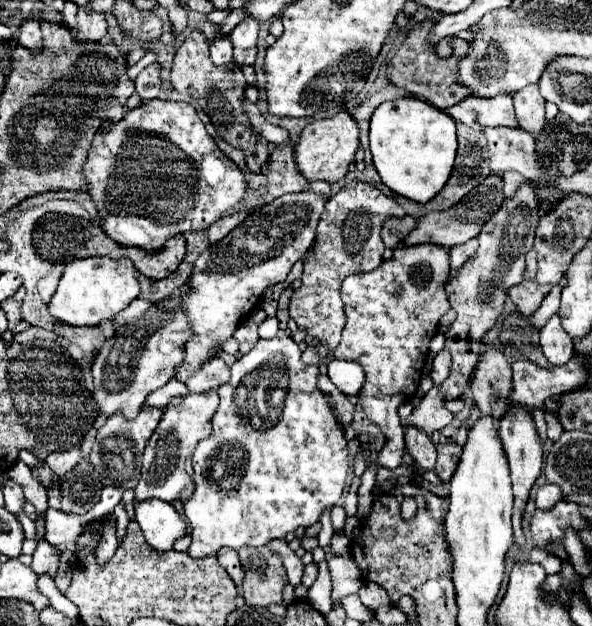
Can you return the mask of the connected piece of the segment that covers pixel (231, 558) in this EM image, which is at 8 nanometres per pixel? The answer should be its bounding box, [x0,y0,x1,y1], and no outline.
[216,550,244,590]

